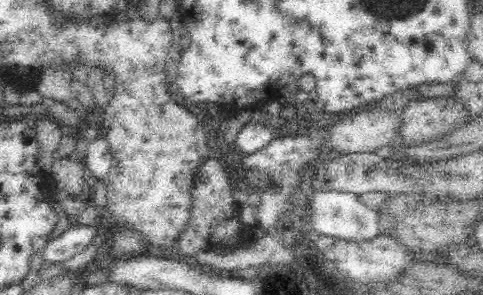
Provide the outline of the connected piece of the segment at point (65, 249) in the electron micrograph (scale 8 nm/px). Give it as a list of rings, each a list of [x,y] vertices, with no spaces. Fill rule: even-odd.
[[[78,225],[78,227],[69,228],[61,233],[54,240],[50,240],[43,248],[44,264],[53,262],[61,263],[68,258],[80,254],[84,249],[90,246],[92,238],[96,235],[96,228],[87,225]]]

